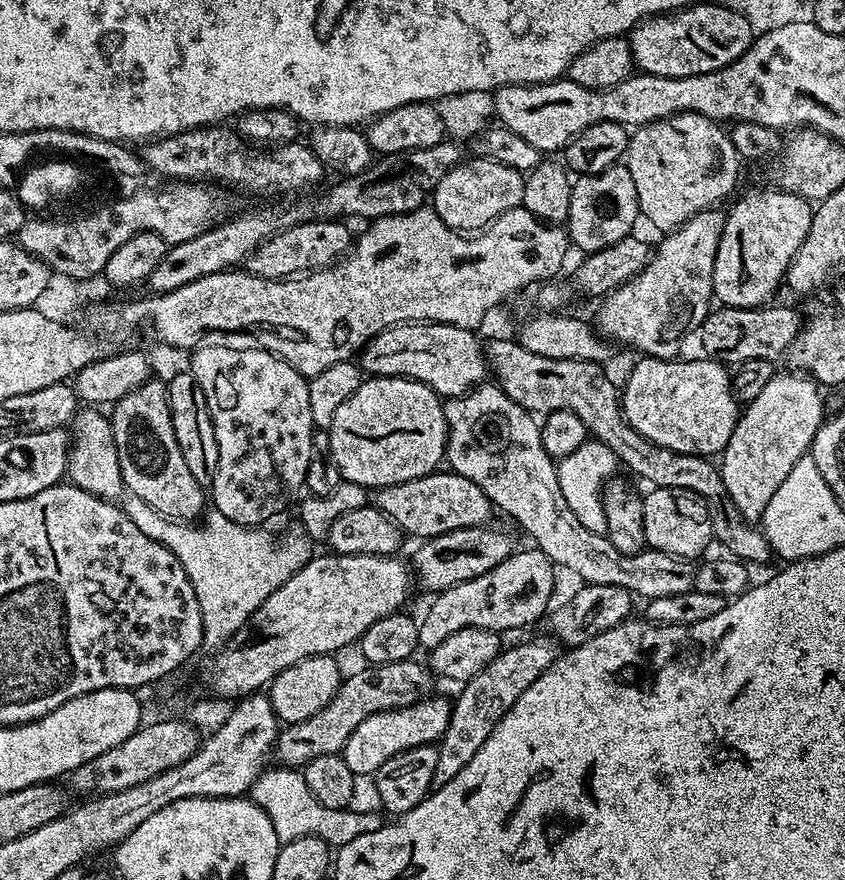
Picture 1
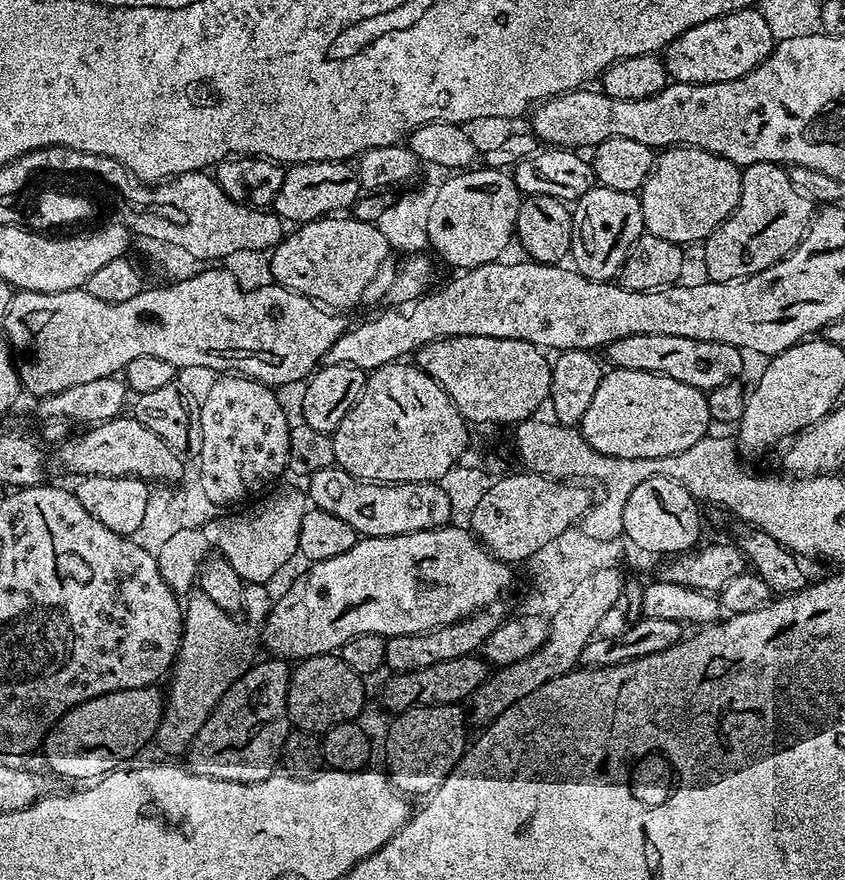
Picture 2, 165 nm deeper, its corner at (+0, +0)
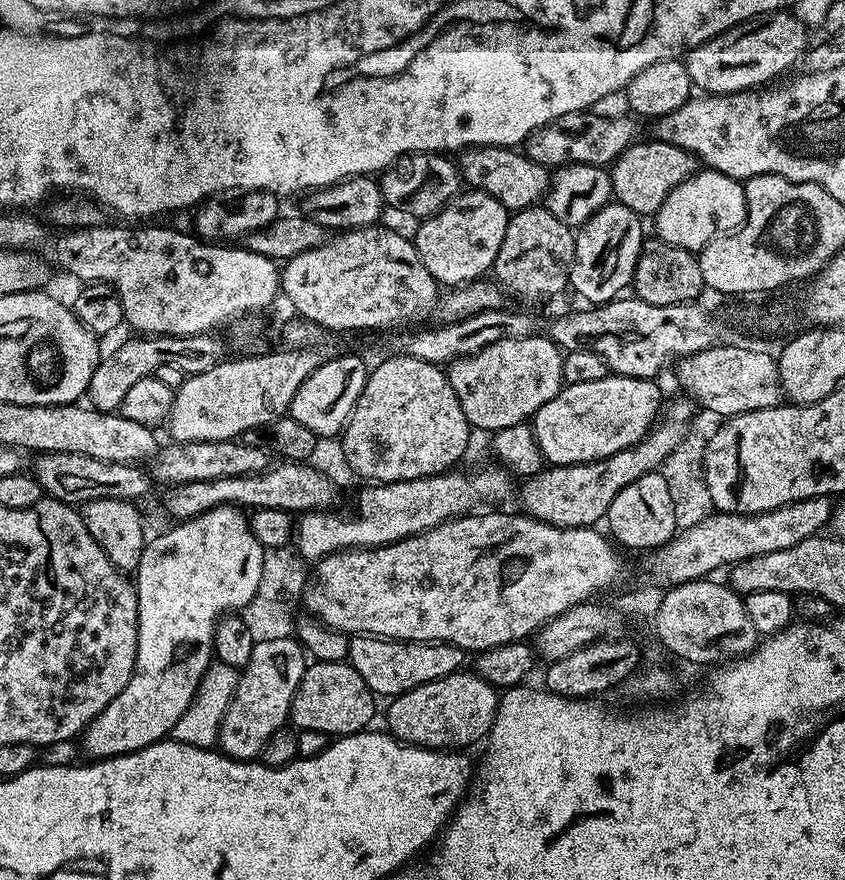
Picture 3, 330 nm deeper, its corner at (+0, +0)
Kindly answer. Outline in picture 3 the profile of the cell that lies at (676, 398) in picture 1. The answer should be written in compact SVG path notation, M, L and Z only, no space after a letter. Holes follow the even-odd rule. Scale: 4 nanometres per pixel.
M609 374L594 382L578 382L564 384L557 396L550 398L546 406L542 406L533 414L530 427L540 447L540 453L549 465L585 464L606 458L610 454L618 454L641 440L662 412L660 388L656 380L643 380L629 376Z

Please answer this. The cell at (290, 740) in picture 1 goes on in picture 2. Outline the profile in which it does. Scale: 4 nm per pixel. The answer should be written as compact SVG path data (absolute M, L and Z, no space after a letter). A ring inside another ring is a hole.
M473 654L462 658L450 658L450 662L434 662L422 670L397 672L384 688L384 704L389 713L399 714L411 708L463 705L488 680L490 665L483 655Z

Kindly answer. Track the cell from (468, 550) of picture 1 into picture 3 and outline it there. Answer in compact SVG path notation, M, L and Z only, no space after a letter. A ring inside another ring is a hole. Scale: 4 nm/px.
M691 399L672 400L663 405L662 415L653 424L652 429L634 446L618 454L610 454L601 460L585 464L557 464L545 467L527 477L519 485L519 507L535 520L546 522L559 528L590 528L607 517L610 502L618 498L619 492L630 482L638 482L646 474L660 470L667 456L679 447L687 438L692 418L697 412L697 405Z

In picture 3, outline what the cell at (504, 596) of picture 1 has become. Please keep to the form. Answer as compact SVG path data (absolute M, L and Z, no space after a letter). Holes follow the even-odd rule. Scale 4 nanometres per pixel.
M356 634L348 642L347 663L351 664L354 670L358 670L358 674L362 674L362 682L366 682L368 689L377 697L391 698L414 690L426 682L434 682L438 678L446 678L450 674L461 671L465 667L464 656L466 657L465 649L455 648L453 644L443 642L405 642L403 640L386 640L378 636Z

